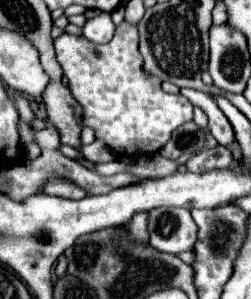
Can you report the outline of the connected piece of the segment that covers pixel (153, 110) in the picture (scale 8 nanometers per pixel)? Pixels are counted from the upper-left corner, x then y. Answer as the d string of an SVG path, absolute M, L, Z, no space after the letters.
M125 20L117 26L115 36L109 44L95 44L95 42L89 42L85 36L61 34L55 40L55 52L57 52L57 62L61 64L63 74L69 80L69 90L83 108L83 126L93 128L95 138L103 140L119 156L155 154L157 150L163 148L163 144L167 144L175 128L193 120L191 102L183 98L181 94L163 92L161 80L157 76L151 76L143 68L143 56L139 54L137 28Z

